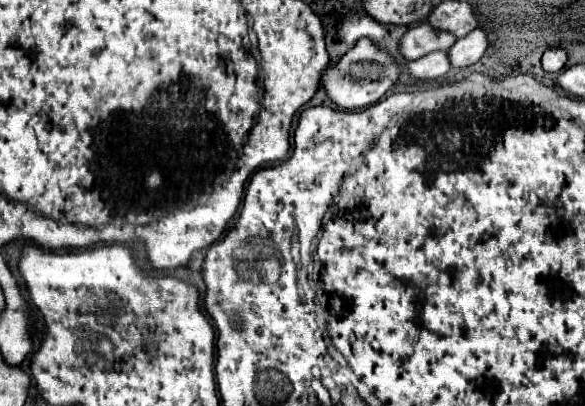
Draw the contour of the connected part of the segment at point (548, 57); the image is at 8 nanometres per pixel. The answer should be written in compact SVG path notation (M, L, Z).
M557 47L557 49L547 49L547 51L543 53L541 67L543 67L543 71L547 71L547 73L557 73L557 71L561 71L561 69L565 67L565 61L567 61L567 53L565 53L561 47Z

